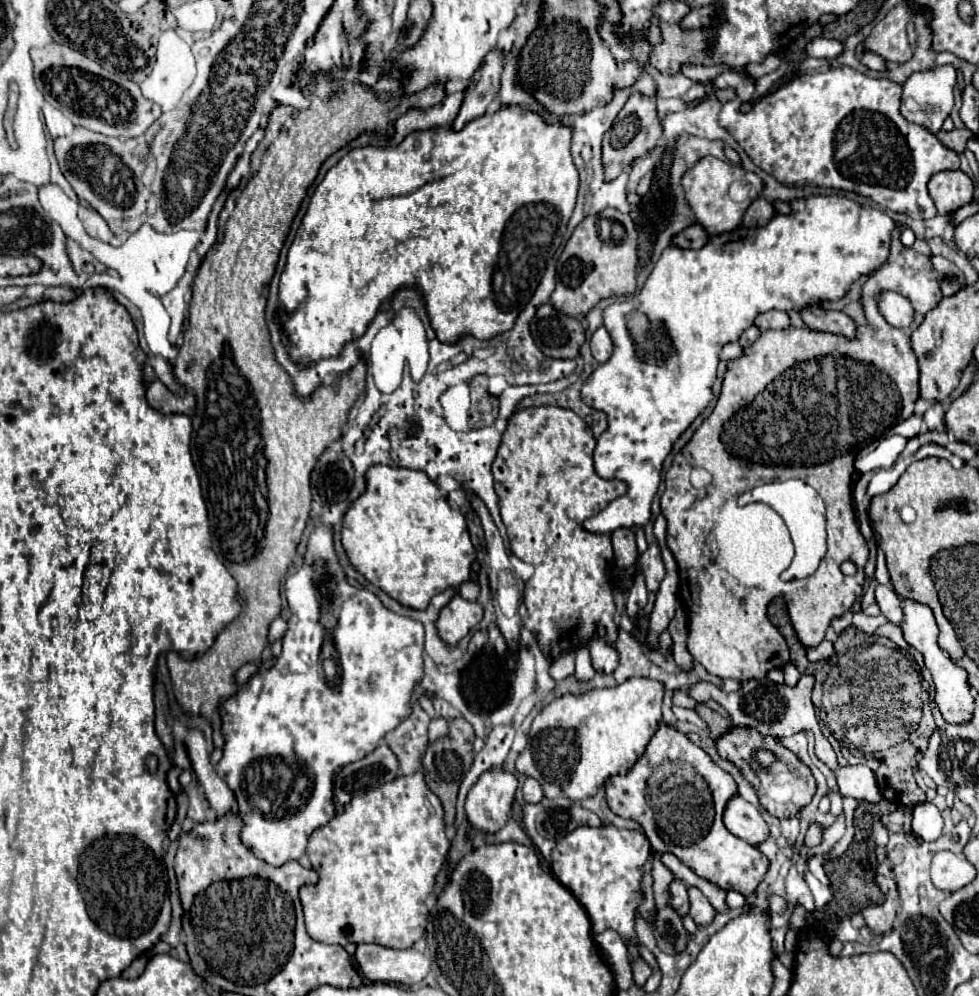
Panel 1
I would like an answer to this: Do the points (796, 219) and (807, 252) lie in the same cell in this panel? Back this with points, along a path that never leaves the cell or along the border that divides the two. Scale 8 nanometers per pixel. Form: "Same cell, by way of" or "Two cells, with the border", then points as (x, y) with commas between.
Same cell, by way of (799, 236)

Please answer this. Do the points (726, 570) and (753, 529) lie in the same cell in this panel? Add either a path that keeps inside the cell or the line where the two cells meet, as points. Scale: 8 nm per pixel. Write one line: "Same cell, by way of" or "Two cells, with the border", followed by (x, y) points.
Same cell, by way of (739, 550)

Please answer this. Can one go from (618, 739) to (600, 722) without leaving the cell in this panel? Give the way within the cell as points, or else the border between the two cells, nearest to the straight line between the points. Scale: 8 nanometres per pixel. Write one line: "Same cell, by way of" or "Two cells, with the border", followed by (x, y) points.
Same cell, by way of (611, 729)

